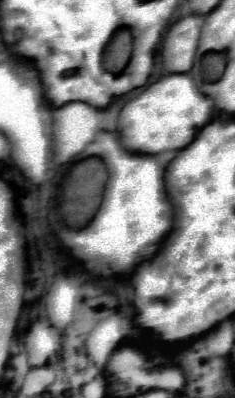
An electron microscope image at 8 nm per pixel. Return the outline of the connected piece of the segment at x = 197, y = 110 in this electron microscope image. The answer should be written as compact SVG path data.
M169 73L161 75L149 87L137 91L129 101L125 101L119 111L117 133L123 137L127 149L143 149L143 153L177 151L195 137L195 129L205 125L211 115L213 99L197 87L191 73Z

